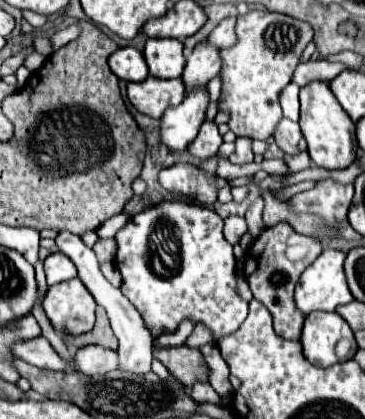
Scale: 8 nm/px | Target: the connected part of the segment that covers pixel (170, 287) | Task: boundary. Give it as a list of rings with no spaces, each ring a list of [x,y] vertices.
[[[163,201],[163,203],[159,203],[159,205],[153,205],[153,207],[145,209],[145,211],[141,211],[141,213],[137,213],[137,215],[115,235],[115,241],[117,241],[117,247],[119,247],[119,249],[117,249],[117,259],[115,259],[115,263],[117,263],[117,269],[121,271],[121,277],[123,277],[123,287],[121,287],[121,291],[123,291],[123,295],[137,307],[137,311],[143,315],[143,319],[149,323],[153,337],[157,337],[157,335],[161,335],[161,333],[165,333],[165,331],[171,331],[171,333],[173,333],[173,331],[177,329],[177,325],[179,325],[185,317],[191,317],[191,319],[195,319],[197,323],[203,321],[205,325],[209,325],[209,329],[213,331],[215,339],[233,333],[233,331],[245,321],[245,317],[247,317],[247,301],[243,301],[243,299],[235,293],[235,257],[233,257],[233,245],[225,241],[225,237],[223,237],[221,231],[223,231],[223,219],[221,219],[215,211],[211,211],[211,209],[203,207],[203,205],[197,205],[197,203],[187,203],[187,201]]]

